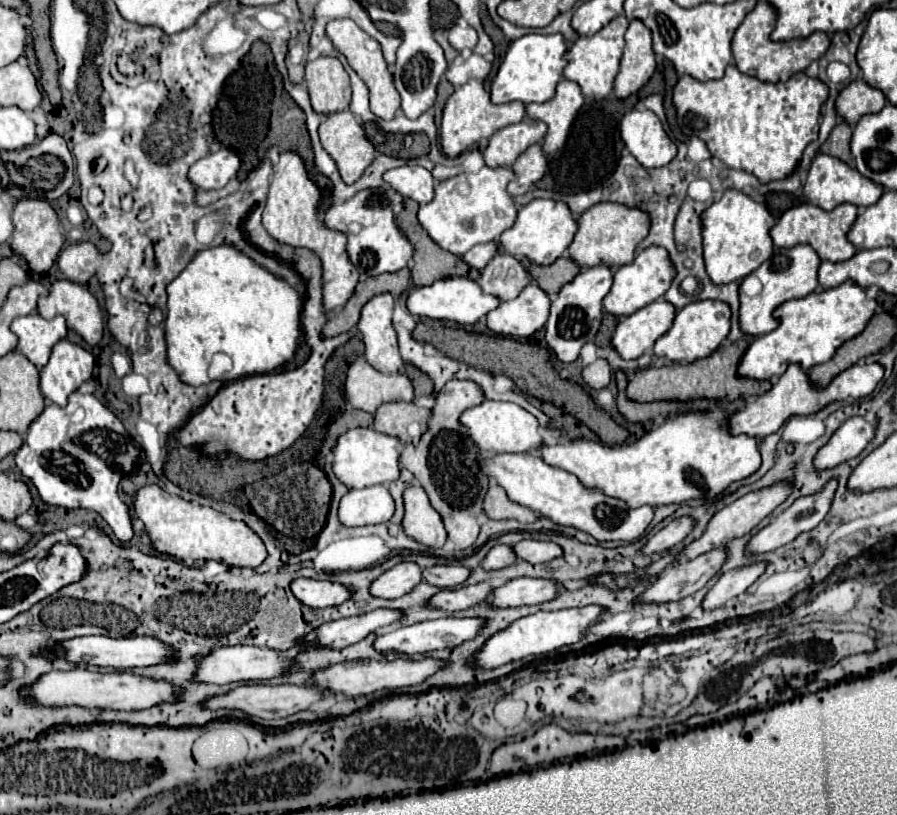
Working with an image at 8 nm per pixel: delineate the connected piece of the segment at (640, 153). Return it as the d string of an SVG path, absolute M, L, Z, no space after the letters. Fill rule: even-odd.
M648 109L626 113L620 121L620 137L636 161L646 169L664 167L676 155L676 145L666 135L662 121Z

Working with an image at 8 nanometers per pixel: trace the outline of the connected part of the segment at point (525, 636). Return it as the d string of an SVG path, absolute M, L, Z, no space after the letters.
M586 605L580 609L562 609L562 611L550 611L550 613L538 611L534 615L522 617L522 619L514 621L510 627L506 627L504 631L496 633L484 645L484 649L476 655L476 665L482 669L494 669L504 663L524 659L528 655L542 655L542 653L560 649L564 645L574 645L588 633L588 629L594 623L598 623L598 619L602 617L604 611L606 609L602 605Z

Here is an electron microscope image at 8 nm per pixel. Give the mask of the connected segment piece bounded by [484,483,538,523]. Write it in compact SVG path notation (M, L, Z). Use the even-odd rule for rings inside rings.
M490 483L488 493L484 497L484 513L490 519L516 519L520 523L534 523L538 519L538 515L534 515L534 511L526 511L526 507L518 507L516 503L510 503L510 499L506 499L506 493L502 491L502 487L498 487L496 483Z

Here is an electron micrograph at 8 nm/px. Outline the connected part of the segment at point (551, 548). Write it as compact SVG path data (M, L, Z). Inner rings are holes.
M520 541L512 547L518 559L528 563L548 563L562 555L562 549L556 543L548 541Z

